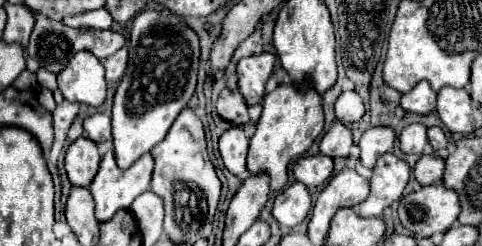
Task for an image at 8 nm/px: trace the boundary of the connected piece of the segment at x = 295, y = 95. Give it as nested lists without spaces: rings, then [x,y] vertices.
[[[282,84],[264,96],[264,110],[256,124],[256,132],[250,138],[248,148],[248,172],[268,174],[270,190],[280,192],[288,182],[288,166],[292,160],[304,156],[312,142],[320,136],[324,126],[324,112],[320,106],[320,96],[314,90],[302,92],[292,84]]]

